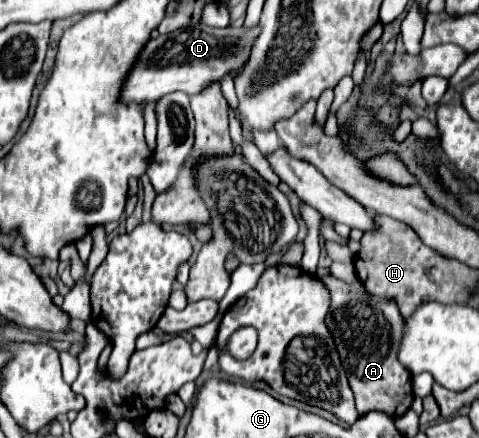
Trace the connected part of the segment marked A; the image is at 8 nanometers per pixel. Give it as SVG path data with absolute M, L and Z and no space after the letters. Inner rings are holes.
M324 276L322 282L332 292L332 306L328 314L328 328L334 334L340 360L348 374L350 388L356 398L358 414L370 410L386 412L390 418L400 418L412 404L412 374L400 366L396 350L400 350L400 338L404 334L404 316L392 298L380 298L368 294L362 282L346 284L334 276Z

